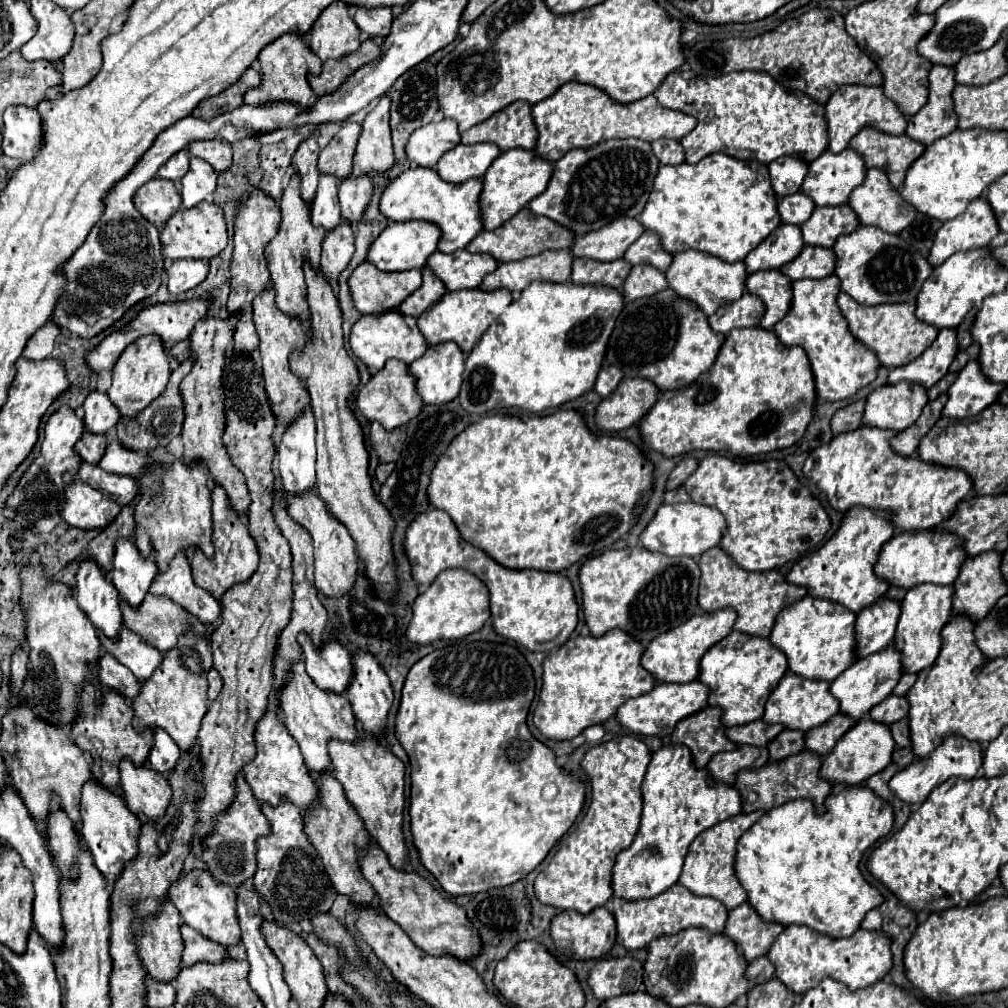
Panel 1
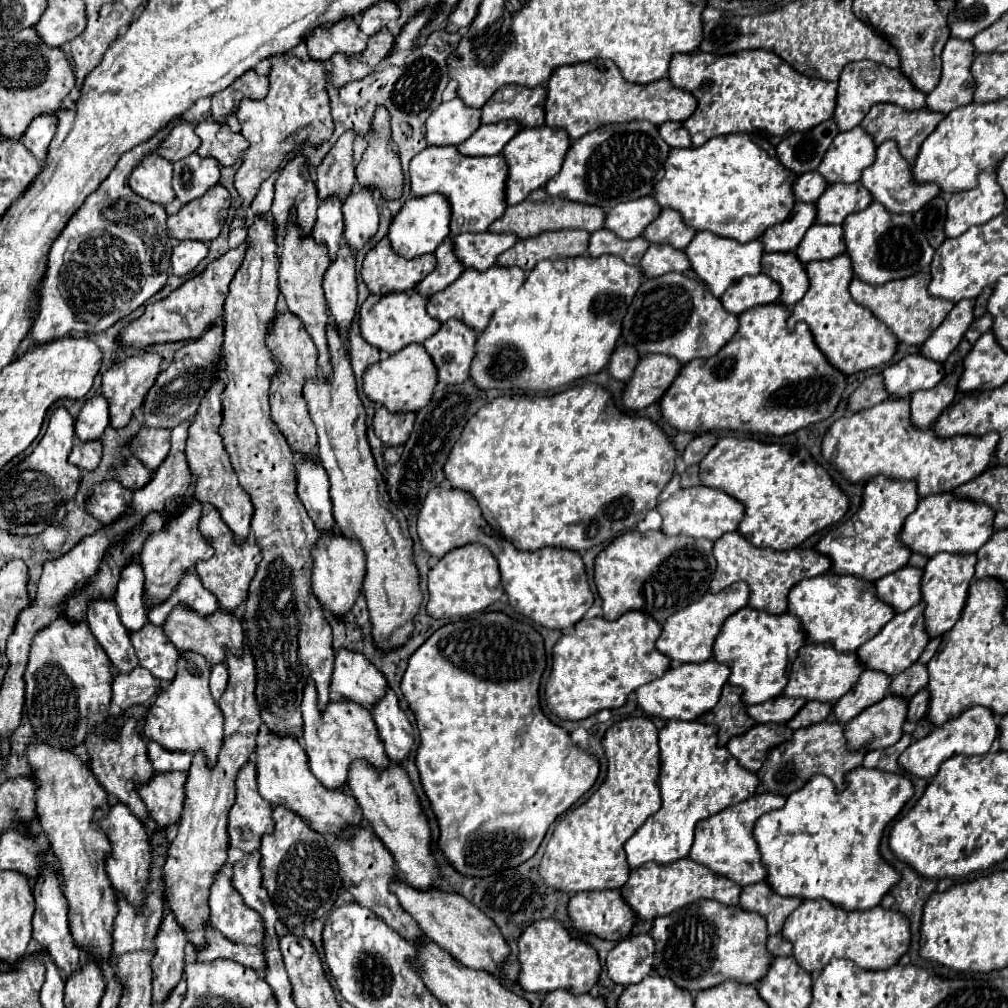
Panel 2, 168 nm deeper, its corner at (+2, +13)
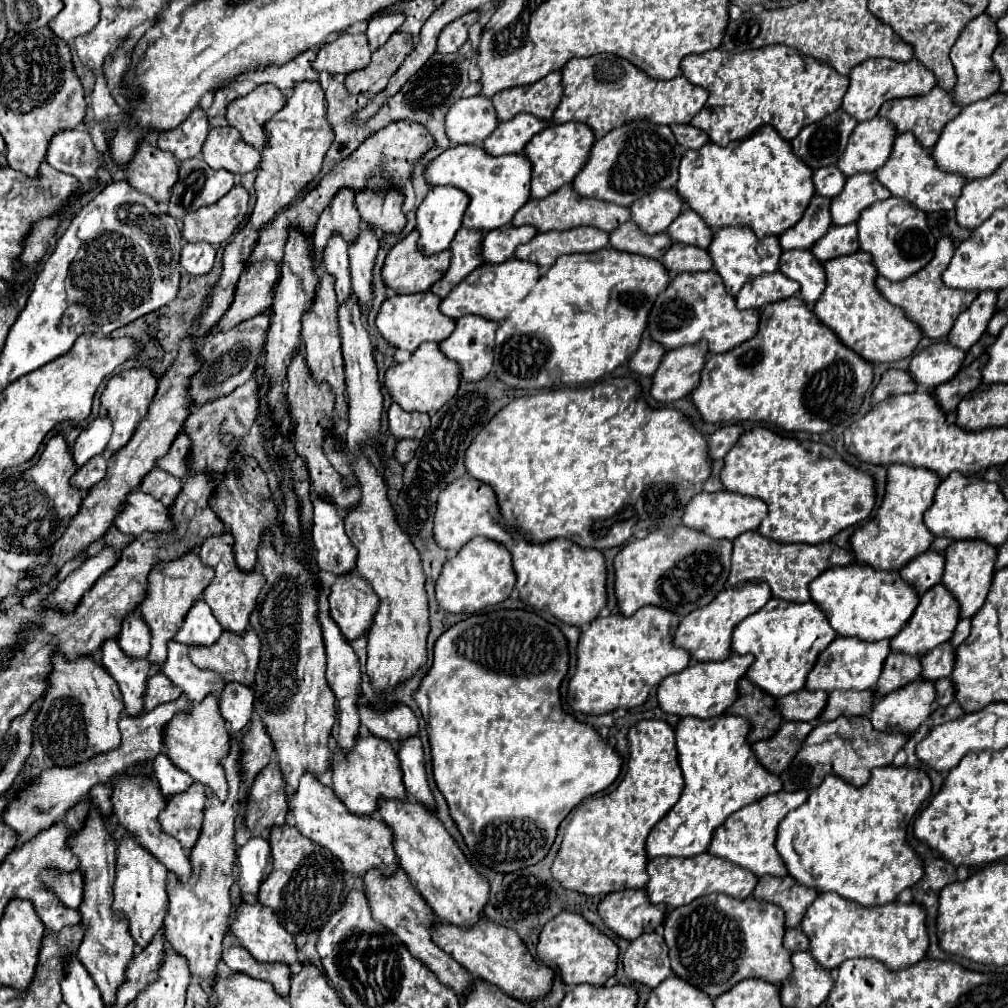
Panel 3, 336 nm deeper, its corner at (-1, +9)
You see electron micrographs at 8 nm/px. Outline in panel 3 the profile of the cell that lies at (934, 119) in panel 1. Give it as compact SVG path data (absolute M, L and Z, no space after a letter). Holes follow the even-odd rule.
M978 15L976 19L972 19L964 27L960 37L956 39L956 43L950 51L950 59L952 59L952 63L956 67L956 75L958 75L958 83L954 87L954 101L958 105L966 107L966 105L986 99L998 91L1002 77L992 61L992 53L998 43L1000 43L1000 33L996 29L996 21L990 15Z

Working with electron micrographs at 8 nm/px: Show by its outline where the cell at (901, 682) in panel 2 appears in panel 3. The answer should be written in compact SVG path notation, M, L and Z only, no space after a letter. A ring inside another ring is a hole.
M946 641L944 645L938 645L930 653L922 657L922 677L938 681L942 677L950 677L954 671L956 661L956 647Z

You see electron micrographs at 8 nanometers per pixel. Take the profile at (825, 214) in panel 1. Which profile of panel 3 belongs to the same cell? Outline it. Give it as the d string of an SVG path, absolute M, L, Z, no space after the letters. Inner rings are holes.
M856 173L846 181L844 191L832 199L832 221L834 225L848 225L858 221L866 207L888 197L890 191L876 179L874 173Z

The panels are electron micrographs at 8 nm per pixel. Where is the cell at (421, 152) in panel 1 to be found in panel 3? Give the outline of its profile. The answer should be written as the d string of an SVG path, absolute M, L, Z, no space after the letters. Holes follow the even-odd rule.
M482 95L460 99L446 115L446 135L452 145L482 145L484 139L498 127L496 109L492 99Z

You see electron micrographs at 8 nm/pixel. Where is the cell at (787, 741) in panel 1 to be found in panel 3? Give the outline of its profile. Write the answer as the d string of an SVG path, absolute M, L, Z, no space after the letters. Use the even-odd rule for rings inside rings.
M866 689L862 693L860 691L834 691L830 693L828 707L824 709L820 721L828 721L842 715L864 715L872 711L874 699L876 697L872 689Z

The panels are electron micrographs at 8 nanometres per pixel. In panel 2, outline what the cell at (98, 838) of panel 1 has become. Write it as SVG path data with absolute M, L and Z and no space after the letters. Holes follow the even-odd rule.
M113 803L113 805L109 805L109 809L95 811L93 825L99 827L111 843L111 851L105 859L105 871L107 871L111 885L119 893L123 893L127 897L127 901L131 901L135 907L141 905L145 899L145 885L149 879L149 863L151 863L149 835L145 831L143 823L131 813L131 809L127 809L127 805Z

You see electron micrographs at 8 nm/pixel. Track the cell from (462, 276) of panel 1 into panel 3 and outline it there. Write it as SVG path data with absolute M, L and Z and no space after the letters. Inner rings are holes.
M508 225L496 231L488 231L482 241L482 257L486 263L504 263L514 255L518 245L528 243L536 233L538 231L532 225Z

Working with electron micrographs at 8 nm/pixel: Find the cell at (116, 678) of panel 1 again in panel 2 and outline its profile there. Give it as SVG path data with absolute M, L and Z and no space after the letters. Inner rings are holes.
M135 667L131 673L115 671L111 687L113 687L113 703L121 709L127 709L131 705L149 703L161 689L161 681L157 681L147 669Z

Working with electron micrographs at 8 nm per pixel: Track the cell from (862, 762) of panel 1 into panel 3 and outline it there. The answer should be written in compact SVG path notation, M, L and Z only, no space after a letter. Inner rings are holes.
M916 679L888 695L882 695L872 709L870 721L880 731L914 733L932 713L936 685Z

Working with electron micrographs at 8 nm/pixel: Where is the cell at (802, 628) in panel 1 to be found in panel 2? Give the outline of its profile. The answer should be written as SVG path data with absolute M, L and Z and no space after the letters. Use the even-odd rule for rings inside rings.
M827 573L797 583L789 593L787 613L801 621L807 645L829 643L839 653L855 653L893 617L893 609L883 601L877 601L869 581L857 581L855 577L829 577Z

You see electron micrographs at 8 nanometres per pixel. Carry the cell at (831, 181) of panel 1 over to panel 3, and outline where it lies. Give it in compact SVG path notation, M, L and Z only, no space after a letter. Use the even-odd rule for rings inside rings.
M880 115L862 121L856 125L848 141L848 149L844 151L836 165L844 169L848 177L864 171L872 173L888 161L896 135L898 133L892 127L892 123Z

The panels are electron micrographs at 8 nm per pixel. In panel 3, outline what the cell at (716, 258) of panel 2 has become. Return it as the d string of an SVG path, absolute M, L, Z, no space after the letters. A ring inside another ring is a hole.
M732 227L732 229L716 231L708 251L710 257L714 259L714 269L722 275L730 295L736 295L744 283L756 279L758 275L778 271L780 255L782 255L778 237L756 237L756 233L752 233L752 229L748 227Z

